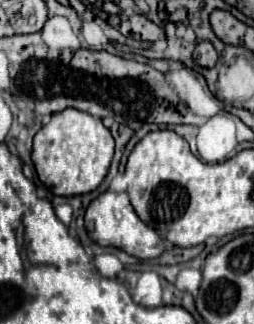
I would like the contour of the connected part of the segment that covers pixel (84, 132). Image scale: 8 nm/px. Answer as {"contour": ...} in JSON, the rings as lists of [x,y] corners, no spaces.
{"contour":[[[67,107],[51,117],[47,125],[33,139],[33,165],[37,177],[51,193],[61,197],[83,195],[95,191],[105,179],[115,151],[115,141],[111,131],[101,123],[99,117],[93,117],[85,111]]]}

